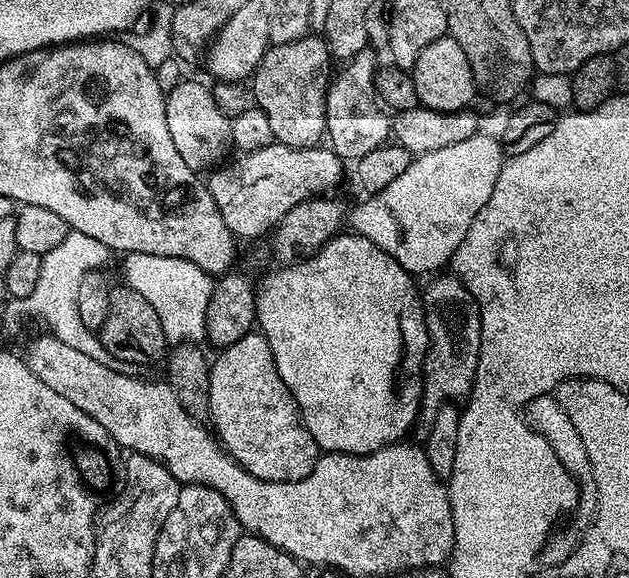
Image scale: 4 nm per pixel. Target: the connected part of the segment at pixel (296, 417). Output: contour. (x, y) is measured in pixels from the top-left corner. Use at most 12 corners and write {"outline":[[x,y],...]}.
{"outline":[[268,340],[213,359],[208,422],[265,482],[307,478],[320,451]]}

